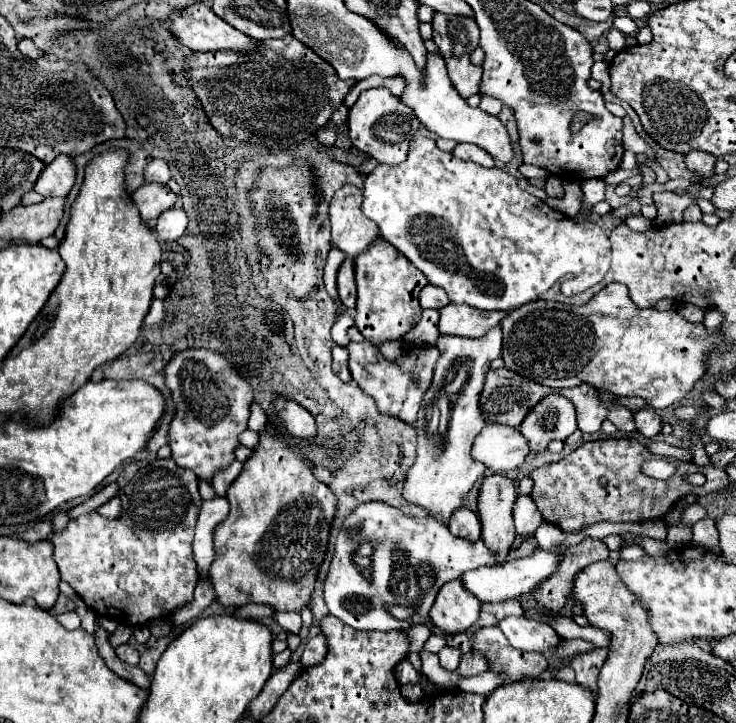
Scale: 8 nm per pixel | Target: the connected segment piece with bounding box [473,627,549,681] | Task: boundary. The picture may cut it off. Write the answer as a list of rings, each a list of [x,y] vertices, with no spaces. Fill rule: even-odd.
[[[483,627],[475,635],[473,649],[483,651],[489,659],[489,669],[507,673],[513,681],[535,679],[549,665],[543,653],[519,651],[507,643],[507,637],[499,631],[499,627]]]

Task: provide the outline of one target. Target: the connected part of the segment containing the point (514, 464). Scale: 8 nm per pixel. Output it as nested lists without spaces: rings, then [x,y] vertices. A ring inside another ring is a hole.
[[[487,423],[473,443],[473,457],[491,473],[507,473],[517,469],[529,455],[527,439],[521,431],[507,425]]]

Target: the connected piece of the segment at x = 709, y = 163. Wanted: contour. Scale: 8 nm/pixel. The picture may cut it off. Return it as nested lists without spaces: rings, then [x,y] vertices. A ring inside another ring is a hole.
[[[689,151],[685,153],[685,165],[689,169],[699,171],[705,177],[713,177],[713,165],[715,165],[715,157],[711,157],[705,151]]]

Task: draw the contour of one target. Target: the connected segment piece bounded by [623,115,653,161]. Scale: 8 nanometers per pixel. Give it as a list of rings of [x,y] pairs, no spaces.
[[[625,115],[623,117],[623,147],[625,149],[629,149],[629,151],[633,151],[633,153],[647,153],[647,157],[649,157],[649,161],[653,161],[653,151],[647,147],[647,143],[637,135],[637,131],[635,131],[635,127],[633,127],[633,123],[631,123],[631,119]]]

